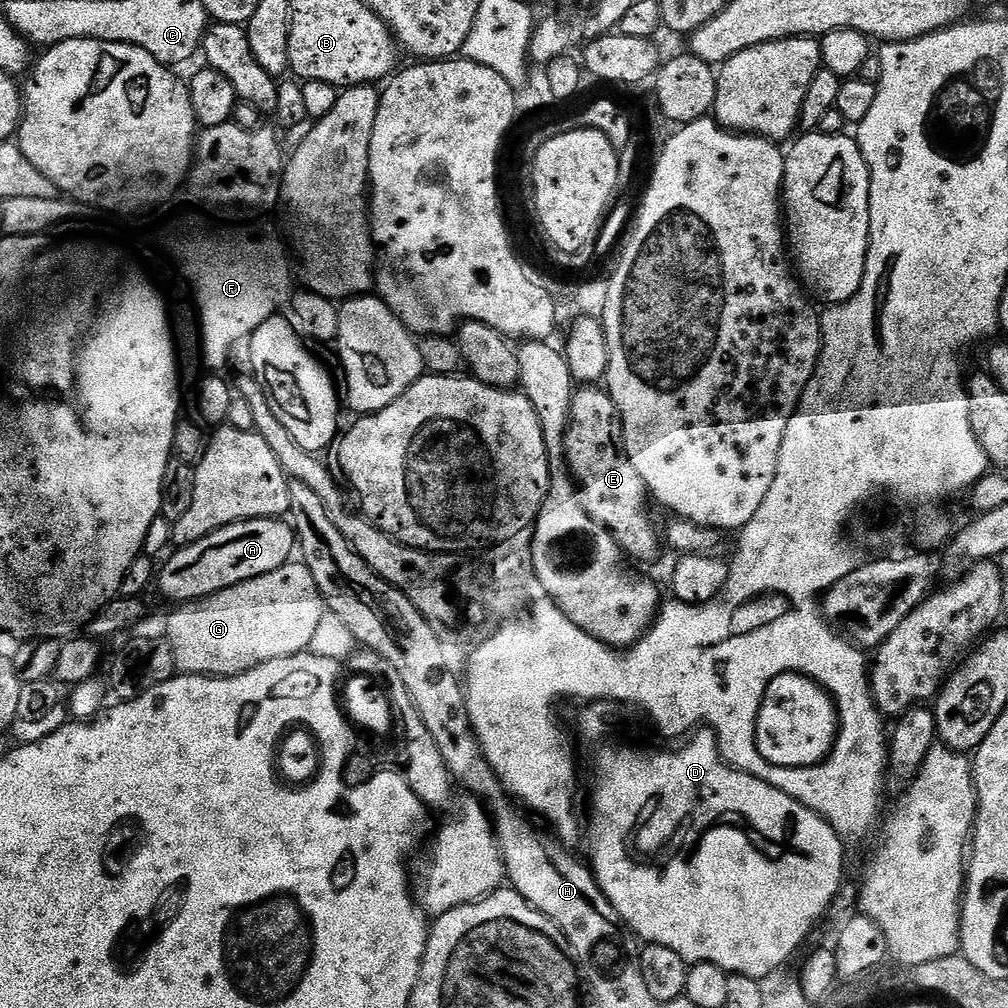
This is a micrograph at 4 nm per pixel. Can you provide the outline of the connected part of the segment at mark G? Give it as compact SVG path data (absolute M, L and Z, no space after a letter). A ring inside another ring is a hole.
M289 562L270 574L250 578L238 586L230 586L205 600L185 603L168 620L166 639L174 650L177 669L193 676L241 676L266 662L307 653L326 605L320 597L314 574L302 562Z

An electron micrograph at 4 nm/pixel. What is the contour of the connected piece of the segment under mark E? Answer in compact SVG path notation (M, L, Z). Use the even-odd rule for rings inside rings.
M577 387L569 416L568 437L564 444L568 448L568 462L572 466L571 475L578 485L578 495L590 516L615 534L616 541L631 559L632 556L636 560L658 559L660 544L662 548L662 528L661 525L656 525L656 520L652 517L652 508L648 505L648 487L642 474L638 474L638 466L634 466L634 458L630 458L630 450L626 450L624 419L607 387Z

